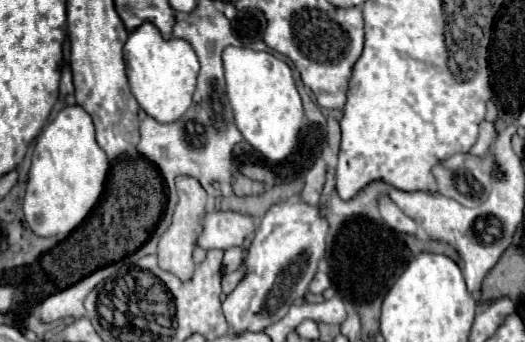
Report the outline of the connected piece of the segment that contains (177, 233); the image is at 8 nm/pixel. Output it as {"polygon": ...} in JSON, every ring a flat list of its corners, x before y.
{"polygon":[[177,177,175,185,177,185,179,203,175,207,173,221,171,221,169,229,159,239,157,257,159,257,159,267,161,269,177,275,181,281,187,281,187,279,193,277,193,269,195,269,193,247,195,247,197,235,201,233,201,219,203,219,205,209,207,209,207,193,195,177]]}

